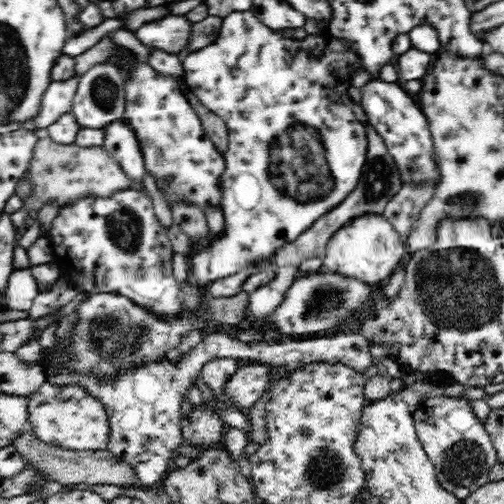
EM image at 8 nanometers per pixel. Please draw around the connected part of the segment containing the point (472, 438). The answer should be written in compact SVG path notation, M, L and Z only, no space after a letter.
M431 396L421 400L415 409L415 429L423 449L434 463L439 483L464 500L488 480L490 468L498 461L485 423L476 417L466 397Z

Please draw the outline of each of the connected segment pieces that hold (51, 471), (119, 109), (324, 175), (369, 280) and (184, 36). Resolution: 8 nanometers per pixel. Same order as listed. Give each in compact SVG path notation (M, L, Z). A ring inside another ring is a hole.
M29 425L18 432L18 436L12 440L12 447L22 455L28 467L42 472L48 481L53 480L64 486L85 483L139 487L138 479L130 464L110 453L108 449L101 451L66 450L44 442Z
M112 63L96 64L81 75L71 110L81 128L103 129L110 122L122 119L127 101L126 83L118 66Z
M240 10L222 18L218 36L212 44L183 56L188 90L192 91L206 108L224 120L228 132L228 145L224 152L226 172L221 182L225 233L219 239L211 236L205 246L192 248L188 256L187 281L197 290L201 300L210 295L206 292L206 286L217 279L241 272L251 264L258 264L260 260L270 258L278 248L296 240L316 220L340 206L357 187L367 160L368 140L364 124L356 119L352 110L353 99L357 93L352 85L352 74L356 70L365 70L361 65L361 56L353 50L352 44L327 31L319 34L308 33L302 40L285 38L282 34L283 31L262 24L251 10ZM294 122L320 128L320 136L326 148L326 160L332 172L332 180L336 184L334 190L324 198L321 195L333 185L324 159L324 150L317 135L314 135L310 128L295 126L284 134L280 132Z
M368 214L350 221L330 238L323 260L329 273L360 280L363 284L381 286L389 280L396 268L408 258L400 233L383 215Z
M168 15L152 22L144 22L134 30L144 46L169 53L181 54L190 36L190 22L184 15Z

